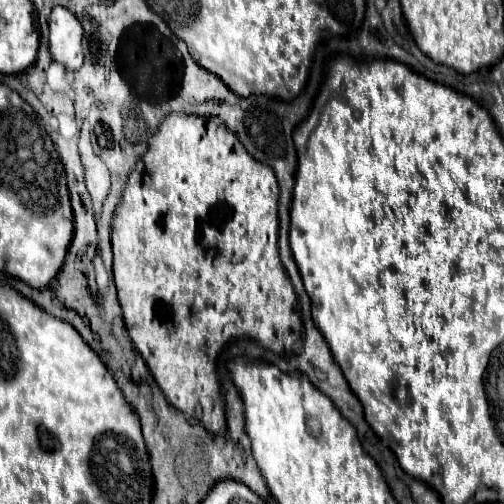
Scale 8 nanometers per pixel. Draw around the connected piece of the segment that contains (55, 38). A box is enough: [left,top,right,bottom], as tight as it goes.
[50,6,82,72]

